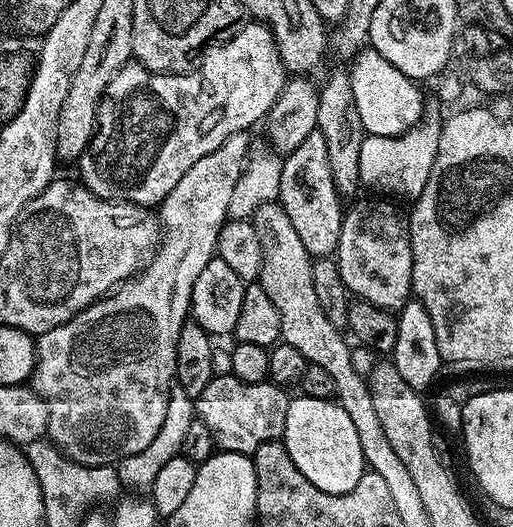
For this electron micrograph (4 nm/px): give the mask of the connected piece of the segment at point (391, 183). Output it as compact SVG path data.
M424 122L398 136L365 135L358 161L361 183L366 188L368 186L378 191L375 193L382 196L417 199L427 185L428 175L431 174L432 166L435 164L439 134L439 129L432 130Z

